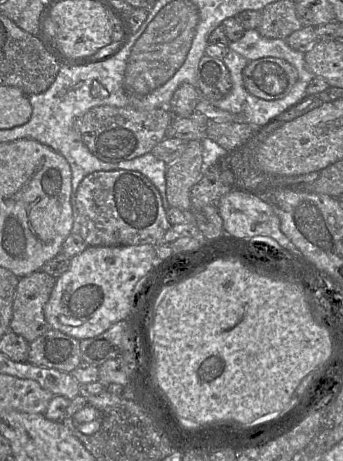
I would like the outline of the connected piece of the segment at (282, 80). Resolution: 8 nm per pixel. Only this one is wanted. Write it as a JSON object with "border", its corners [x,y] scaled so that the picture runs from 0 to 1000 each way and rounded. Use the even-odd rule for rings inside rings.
{"border":[[[770,124],[729,132],[706,154],[717,195],[770,217],[837,208],[869,174],[869,156],[837,132]]]}

